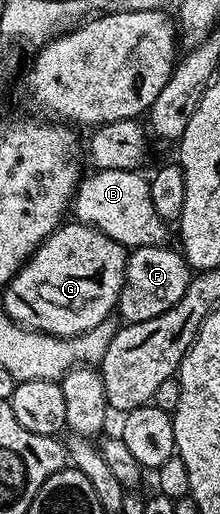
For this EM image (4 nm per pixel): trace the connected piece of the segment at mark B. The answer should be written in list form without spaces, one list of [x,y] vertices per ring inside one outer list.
[[[97,170],[89,175],[89,178],[87,175],[76,187],[76,197],[72,200],[70,210],[75,221],[85,222],[88,226],[98,228],[112,240],[121,242],[126,248],[162,246],[169,241],[169,223],[165,222],[163,216],[156,210],[154,200],[150,196],[150,184],[145,175],[140,175],[136,170]]]

